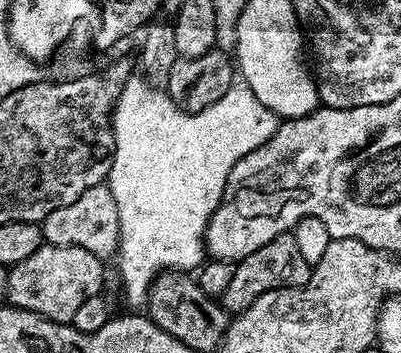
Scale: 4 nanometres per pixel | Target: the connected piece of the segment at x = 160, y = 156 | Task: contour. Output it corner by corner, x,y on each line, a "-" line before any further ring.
134,75
126,81
117,100
117,106
113,108
113,161
107,178
107,184
111,195
115,195
115,203
119,207
121,285
125,288
126,299
133,304
130,306
141,307
148,302
149,288
153,286
153,278
157,274
166,271
193,271
206,260
205,228
209,222
210,215
217,210
217,204
221,202
221,196
227,183
227,175
231,175
231,167
235,167
235,163
239,163
239,159
243,159
243,155
247,155
251,151
255,151
255,147
267,143
267,139
271,139
271,135
275,135
278,124
279,118
277,114
272,113
267,107
263,107
263,103
259,103
259,99
255,99
255,91
251,91
251,87
247,87
244,83
234,83
227,91
227,95
223,95
223,99
211,103
211,107
203,107
203,111
199,111
198,113
184,113
169,98
164,88
149,84
140,75

